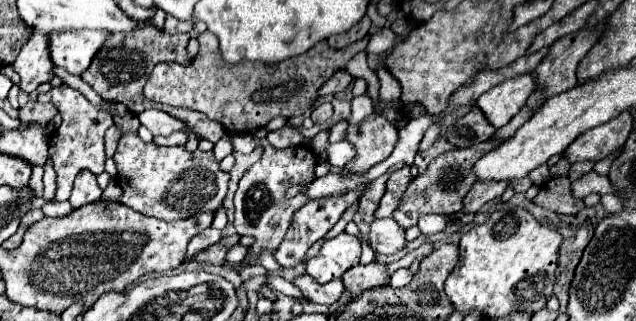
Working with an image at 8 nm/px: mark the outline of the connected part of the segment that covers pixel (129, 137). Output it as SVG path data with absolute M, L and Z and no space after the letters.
M126 132L120 138L120 144L114 154L114 162L116 162L116 170L118 170L116 184L122 188L120 202L144 216L154 216L158 220L180 220L180 218L190 218L194 214L208 212L208 210L214 212L222 206L222 200L228 190L230 174L220 170L220 164L216 162L212 152L202 152L202 150L188 152L184 146L164 148L164 146L156 146L154 142L146 144L134 132Z

